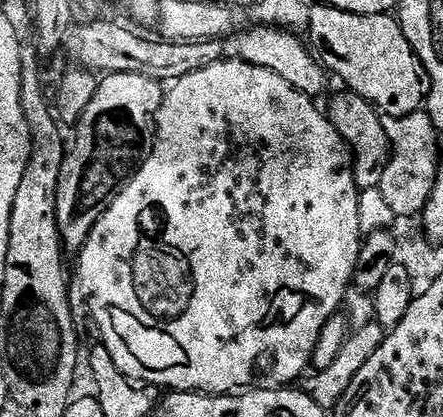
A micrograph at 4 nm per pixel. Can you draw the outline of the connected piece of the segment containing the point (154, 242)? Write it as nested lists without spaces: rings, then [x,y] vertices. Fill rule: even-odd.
[[[218,60],[210,62],[201,70],[193,70],[185,74],[182,78],[176,79],[168,87],[167,93],[162,97],[161,110],[157,114],[155,123],[155,141],[152,150],[149,151],[145,163],[137,169],[137,173],[122,186],[119,196],[109,207],[107,212],[95,224],[95,228],[89,234],[89,239],[85,241],[85,247],[81,250],[77,266],[77,274],[81,277],[81,286],[85,289],[85,294],[89,297],[89,310],[93,313],[93,318],[97,321],[97,330],[101,333],[100,341],[111,352],[111,360],[121,369],[128,378],[139,382],[147,382],[151,386],[164,388],[169,392],[200,392],[210,396],[220,396],[238,388],[249,388],[254,385],[257,374],[262,378],[264,385],[269,388],[285,388],[296,383],[310,369],[313,353],[315,352],[315,340],[319,340],[319,332],[323,332],[323,324],[332,314],[338,313],[342,309],[341,301],[345,298],[345,293],[351,290],[353,273],[356,270],[356,261],[359,260],[360,248],[363,241],[361,233],[361,221],[359,220],[359,191],[355,184],[353,175],[353,156],[349,153],[349,145],[339,136],[339,132],[329,123],[328,117],[324,113],[317,111],[318,103],[310,98],[308,94],[299,92],[283,80],[283,76],[275,76],[267,68],[252,66],[246,62],[236,60]]]

